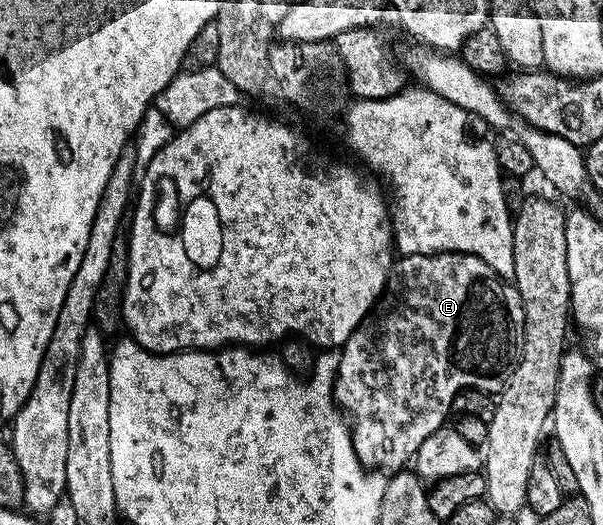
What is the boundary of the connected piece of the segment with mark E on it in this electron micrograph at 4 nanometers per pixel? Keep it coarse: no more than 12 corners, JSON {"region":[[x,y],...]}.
{"region":[[476,255],[394,260],[343,343],[364,468],[404,470],[458,391],[519,363],[514,282]]}

